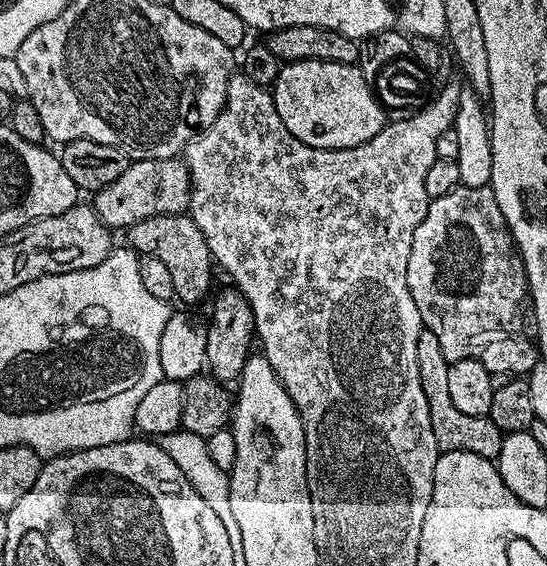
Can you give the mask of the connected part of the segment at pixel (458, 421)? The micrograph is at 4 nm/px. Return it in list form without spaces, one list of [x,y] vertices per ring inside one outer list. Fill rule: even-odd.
[[[424,329],[417,337],[417,373],[421,373],[421,389],[425,389],[425,401],[429,401],[429,421],[433,421],[433,437],[437,437],[440,452],[464,451],[477,453],[477,457],[498,460],[503,444],[504,432],[500,431],[488,416],[469,417],[461,413],[449,397],[449,369],[445,353],[441,353],[441,344],[436,335]]]

